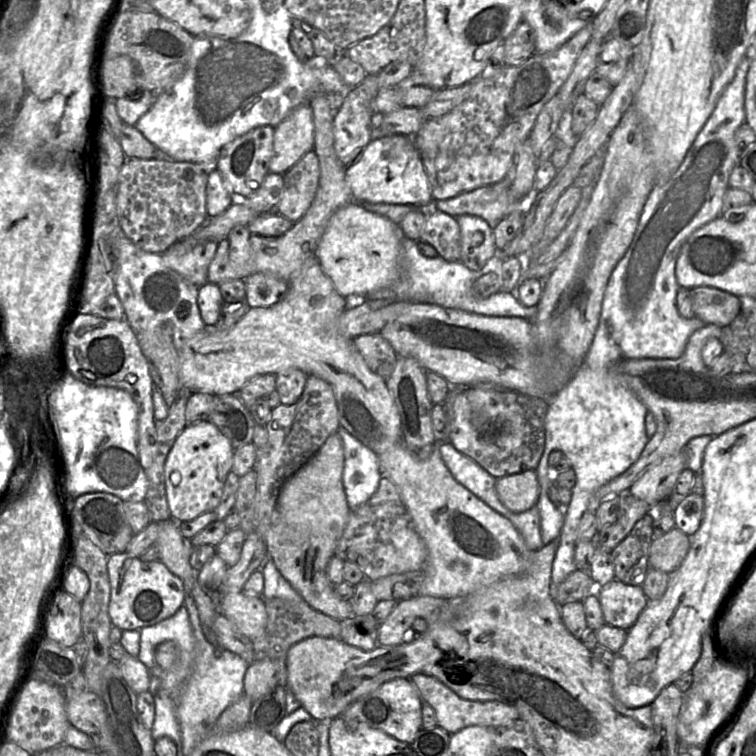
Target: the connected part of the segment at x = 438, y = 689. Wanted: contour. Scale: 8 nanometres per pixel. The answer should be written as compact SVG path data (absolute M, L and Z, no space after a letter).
M416 673L409 679L418 690L423 702L426 702L434 709L437 725L449 734L474 725L497 728L499 726L509 725L513 721L520 719L519 713L514 706L500 701L475 701L461 698L435 677Z

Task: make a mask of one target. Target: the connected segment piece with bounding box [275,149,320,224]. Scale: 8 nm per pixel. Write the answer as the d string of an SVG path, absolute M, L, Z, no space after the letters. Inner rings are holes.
M315 150L305 154L284 174L284 186L276 212L295 224L311 207L320 179L320 164Z

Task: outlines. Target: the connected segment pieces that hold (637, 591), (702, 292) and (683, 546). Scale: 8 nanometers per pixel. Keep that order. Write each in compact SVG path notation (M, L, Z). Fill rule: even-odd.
M617 579L596 587L606 624L629 630L647 607L649 600L642 586L623 583Z
M709 286L690 289L694 316L706 325L726 327L743 312L743 300L731 293Z
M678 528L654 539L649 550L649 567L667 574L677 570L690 549L690 537Z

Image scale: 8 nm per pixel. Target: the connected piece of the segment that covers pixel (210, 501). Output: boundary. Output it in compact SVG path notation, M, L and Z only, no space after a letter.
M208 420L187 424L177 436L164 464L166 498L171 518L186 522L215 510L226 478L232 470L235 449L229 439Z

